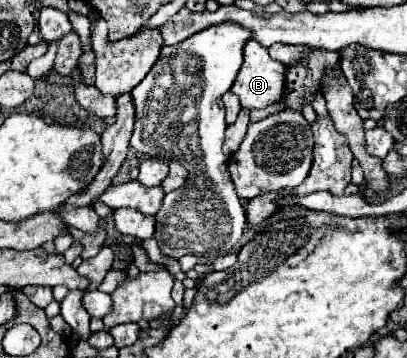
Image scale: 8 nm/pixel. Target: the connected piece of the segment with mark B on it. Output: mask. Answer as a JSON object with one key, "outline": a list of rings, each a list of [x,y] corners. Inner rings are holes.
{"outline":[[[252,40],[244,46],[244,66],[240,68],[240,74],[236,76],[232,92],[238,96],[242,108],[246,110],[266,108],[284,98],[284,78],[286,78],[286,66],[272,60],[268,50],[260,46],[256,40]]]}

